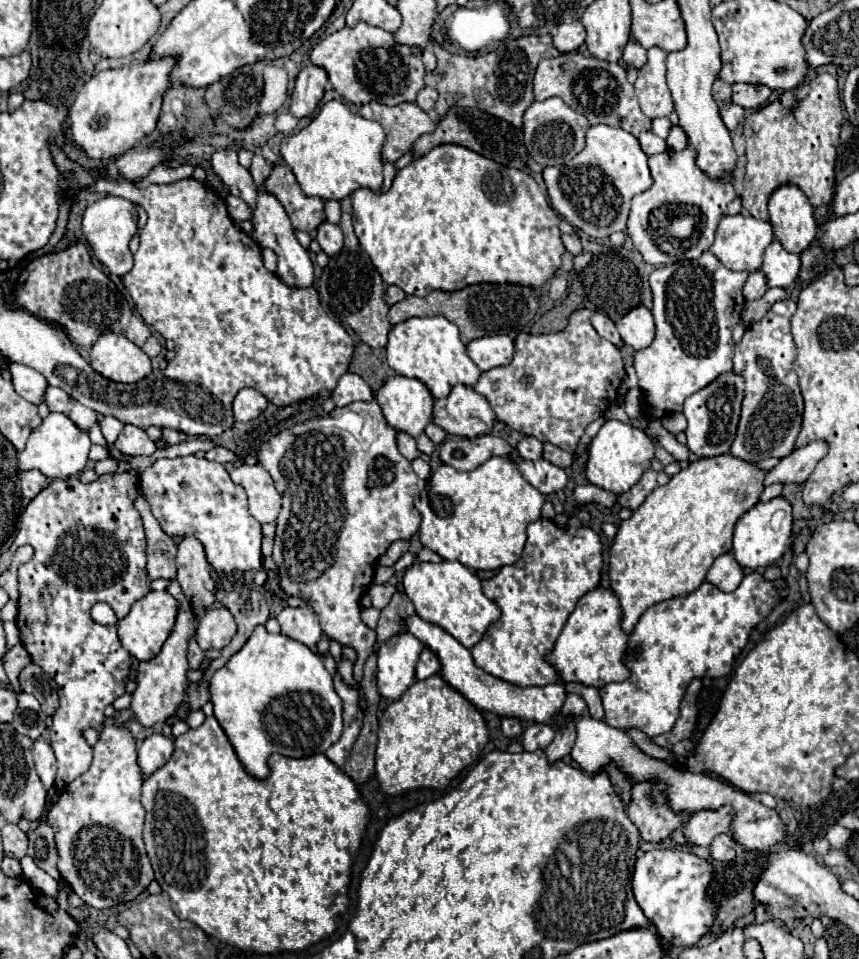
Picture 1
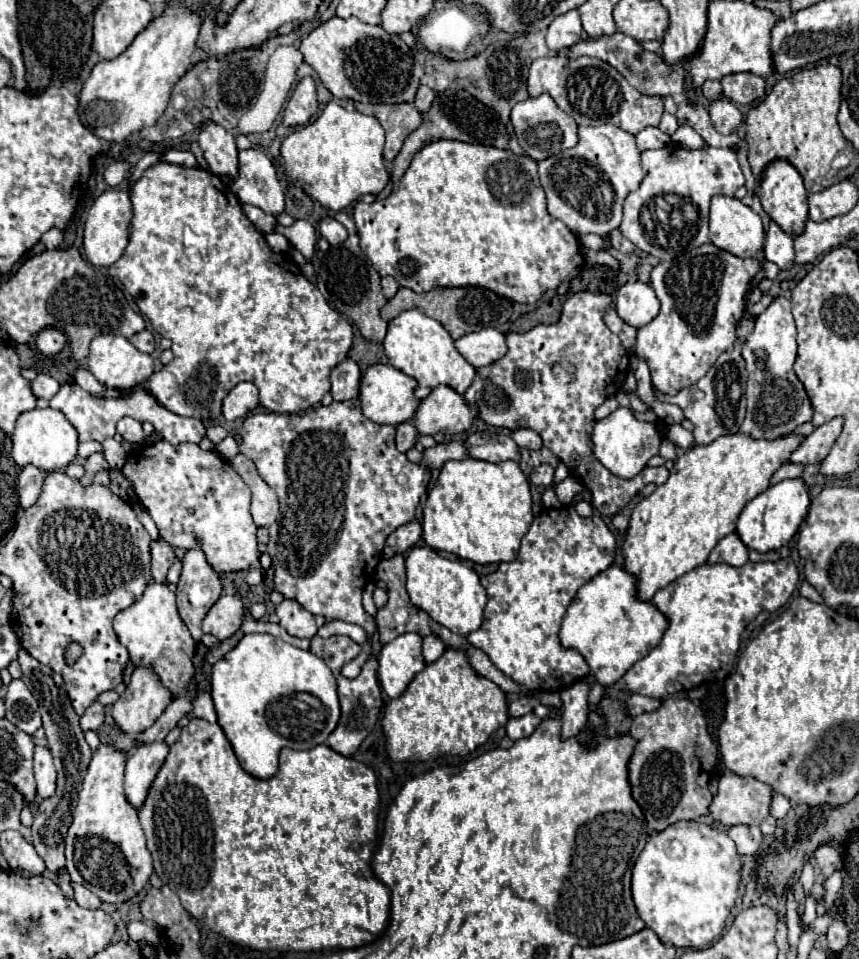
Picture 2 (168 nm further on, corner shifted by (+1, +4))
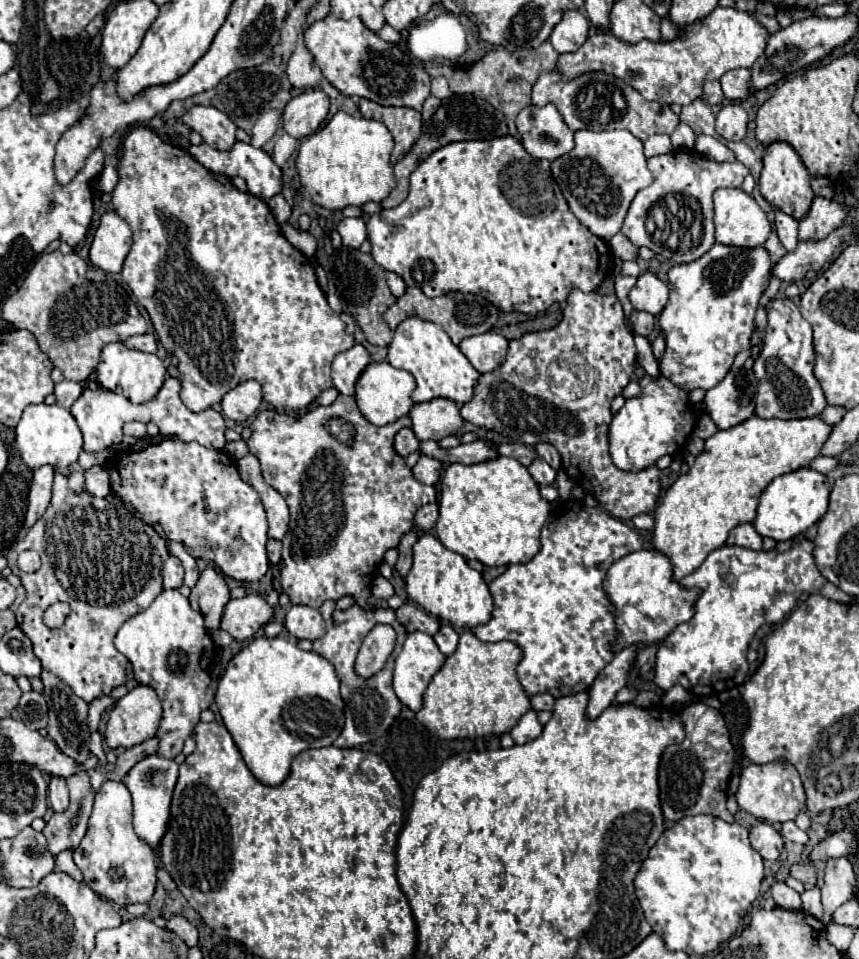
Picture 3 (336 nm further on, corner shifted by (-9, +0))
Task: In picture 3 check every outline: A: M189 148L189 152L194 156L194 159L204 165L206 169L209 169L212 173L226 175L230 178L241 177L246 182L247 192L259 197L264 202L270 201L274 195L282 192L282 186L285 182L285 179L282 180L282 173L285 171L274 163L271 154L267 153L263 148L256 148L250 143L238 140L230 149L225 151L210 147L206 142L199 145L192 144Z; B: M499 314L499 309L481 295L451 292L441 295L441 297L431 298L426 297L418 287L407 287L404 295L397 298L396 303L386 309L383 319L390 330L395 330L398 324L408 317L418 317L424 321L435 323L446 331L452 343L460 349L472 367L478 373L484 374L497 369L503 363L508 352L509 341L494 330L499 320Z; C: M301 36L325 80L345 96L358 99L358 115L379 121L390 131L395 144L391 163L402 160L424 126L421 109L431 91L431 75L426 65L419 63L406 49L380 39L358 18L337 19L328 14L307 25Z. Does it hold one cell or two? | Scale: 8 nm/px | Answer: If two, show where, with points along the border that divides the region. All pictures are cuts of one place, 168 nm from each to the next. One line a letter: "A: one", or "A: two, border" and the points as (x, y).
A: one
B: two, border (493, 330), (490, 329), (486, 332), (466, 336), (456, 345)
C: two, border (358, 99), (363, 97), (382, 105), (408, 106), (420, 112)

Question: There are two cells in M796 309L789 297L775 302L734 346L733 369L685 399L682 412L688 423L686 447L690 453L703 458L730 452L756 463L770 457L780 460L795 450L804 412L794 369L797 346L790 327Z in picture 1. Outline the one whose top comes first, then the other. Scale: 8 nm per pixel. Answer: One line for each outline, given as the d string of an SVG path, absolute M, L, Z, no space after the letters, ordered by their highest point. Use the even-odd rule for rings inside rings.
M780 299L763 318L747 327L739 344L734 346L732 371L743 376L745 390L730 453L744 461L756 463L770 457L780 460L796 448L804 412L804 399L794 369L797 346L790 327L796 309L793 299Z
M730 370L721 373L715 381L685 399L682 412L688 423L686 447L690 453L703 458L730 452L740 421L744 390L743 376Z

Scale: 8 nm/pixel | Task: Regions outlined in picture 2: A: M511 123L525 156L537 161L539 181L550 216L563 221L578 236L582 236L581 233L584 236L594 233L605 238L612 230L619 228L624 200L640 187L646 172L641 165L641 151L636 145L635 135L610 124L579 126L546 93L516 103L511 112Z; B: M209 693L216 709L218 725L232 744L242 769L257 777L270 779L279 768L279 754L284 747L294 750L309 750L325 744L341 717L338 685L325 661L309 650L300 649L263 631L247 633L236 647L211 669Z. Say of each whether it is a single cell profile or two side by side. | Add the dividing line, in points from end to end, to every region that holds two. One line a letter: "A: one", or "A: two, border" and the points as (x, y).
A: two, border (579, 126), (577, 129), (578, 140), (574, 146), (565, 148), (559, 153), (537, 162)
B: one

